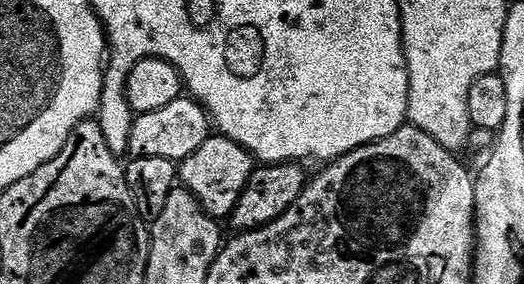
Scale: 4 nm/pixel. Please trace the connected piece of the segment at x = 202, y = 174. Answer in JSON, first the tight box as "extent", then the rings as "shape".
{"extent":[178,135,257,219],"shape":[[[222,135],[208,136],[206,143],[178,166],[182,184],[203,204],[203,210],[216,219],[230,218],[237,207],[252,173],[257,168],[256,158],[235,141]]]}

